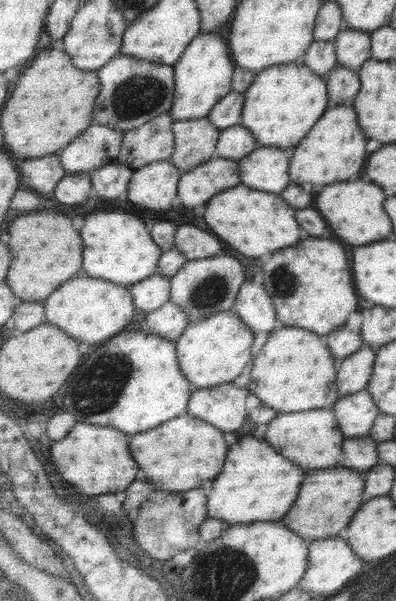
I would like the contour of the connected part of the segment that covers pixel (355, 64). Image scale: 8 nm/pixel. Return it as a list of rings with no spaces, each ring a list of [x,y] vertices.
[[[358,30],[340,31],[332,41],[335,44],[337,66],[358,72],[371,59],[371,33]]]

